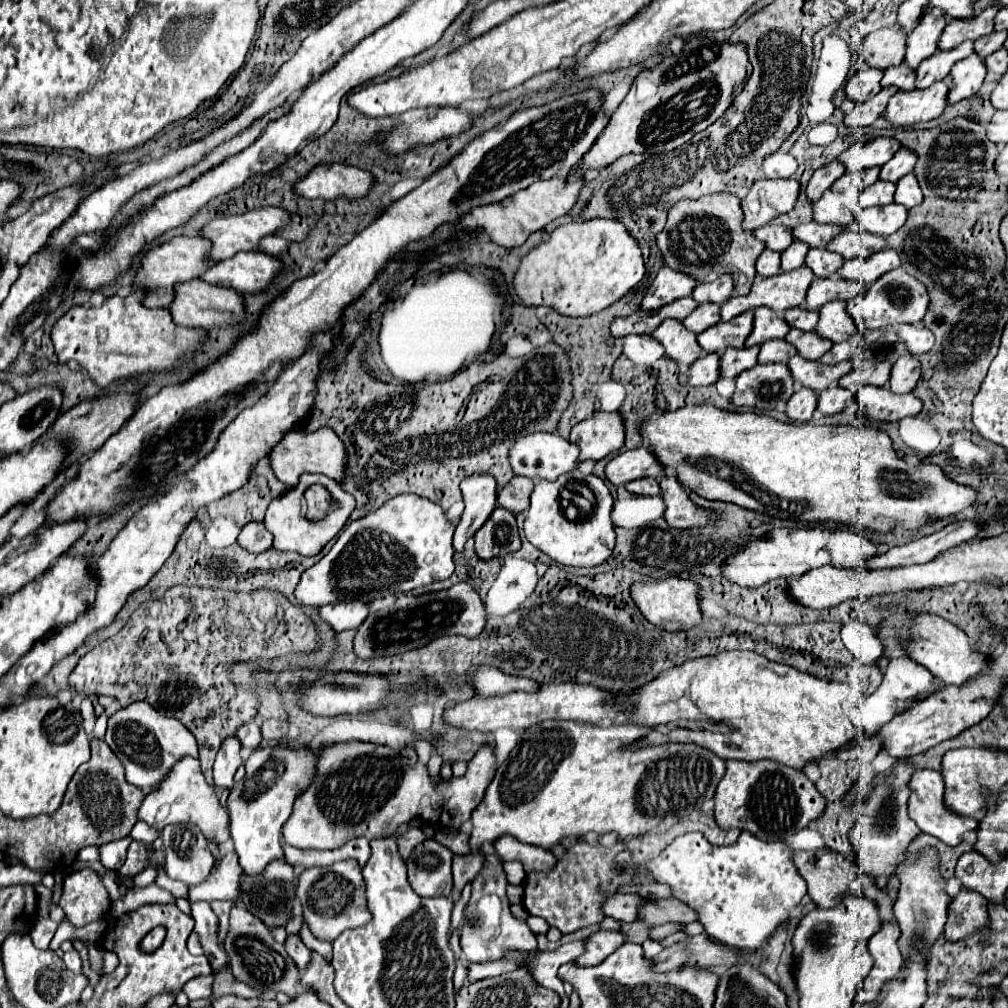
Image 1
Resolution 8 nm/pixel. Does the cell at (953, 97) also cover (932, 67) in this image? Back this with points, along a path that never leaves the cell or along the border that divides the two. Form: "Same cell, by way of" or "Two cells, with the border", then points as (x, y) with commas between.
Two cells, with the border (947, 79), (953, 66), (958, 64), (958, 61), (963, 61), (974, 53)

